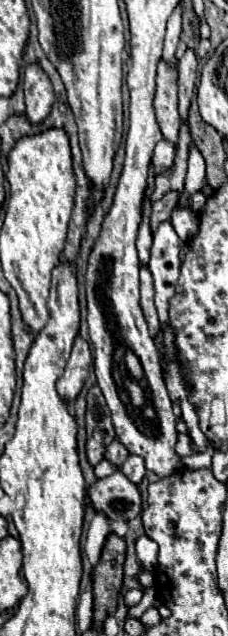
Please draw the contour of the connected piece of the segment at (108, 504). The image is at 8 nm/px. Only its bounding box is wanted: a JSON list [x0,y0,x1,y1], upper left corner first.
[87,471,141,521]

